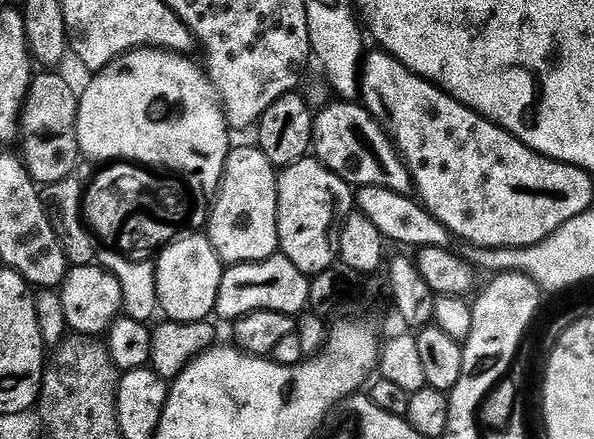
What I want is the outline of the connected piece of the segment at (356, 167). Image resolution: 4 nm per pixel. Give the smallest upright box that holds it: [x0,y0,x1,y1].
[312,100,396,188]

